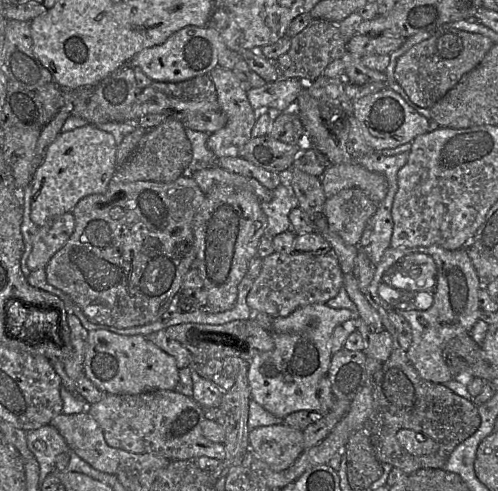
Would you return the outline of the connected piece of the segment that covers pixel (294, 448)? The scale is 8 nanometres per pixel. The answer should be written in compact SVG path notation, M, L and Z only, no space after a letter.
M284 423L251 429L249 449L273 471L286 471L303 453L303 431Z

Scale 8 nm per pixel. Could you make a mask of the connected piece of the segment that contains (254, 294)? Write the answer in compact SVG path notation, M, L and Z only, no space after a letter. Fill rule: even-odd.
M274 252L262 259L262 269L247 295L247 305L254 313L271 317L286 317L295 310L312 305L326 304L343 287L344 274L335 254L319 256L281 254Z

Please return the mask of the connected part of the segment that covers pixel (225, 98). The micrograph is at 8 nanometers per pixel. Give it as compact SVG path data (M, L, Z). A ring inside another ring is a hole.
M216 67L209 73L209 76L216 89L219 111L226 117L226 124L220 130L209 135L207 147L217 159L241 157L242 149L251 139L251 132L256 123L258 112L250 105L247 92L243 89L232 70Z

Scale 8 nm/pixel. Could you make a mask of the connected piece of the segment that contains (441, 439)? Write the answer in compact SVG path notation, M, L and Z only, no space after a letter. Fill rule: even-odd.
M360 248L355 258L352 274L357 279L359 290L378 313L384 329L392 339L392 352L377 374L373 389L372 411L364 429L370 437L375 455L381 464L389 464L407 475L420 469L442 469L453 450L478 430L481 424L478 409L474 402L455 394L445 385L423 379L411 364L406 351L399 344L397 330L391 324L388 312L379 306L370 294L369 286L374 278L375 267L366 252ZM401 429L412 430L426 438L433 439L438 444L438 450L426 456L408 453L400 446L396 438L397 432Z

